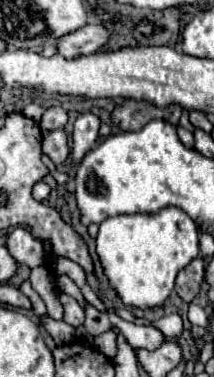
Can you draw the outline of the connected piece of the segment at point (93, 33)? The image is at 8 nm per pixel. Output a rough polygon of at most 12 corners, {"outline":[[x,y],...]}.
{"outline":[[91,22],[59,38],[65,58],[93,54],[109,42],[107,26]]}

